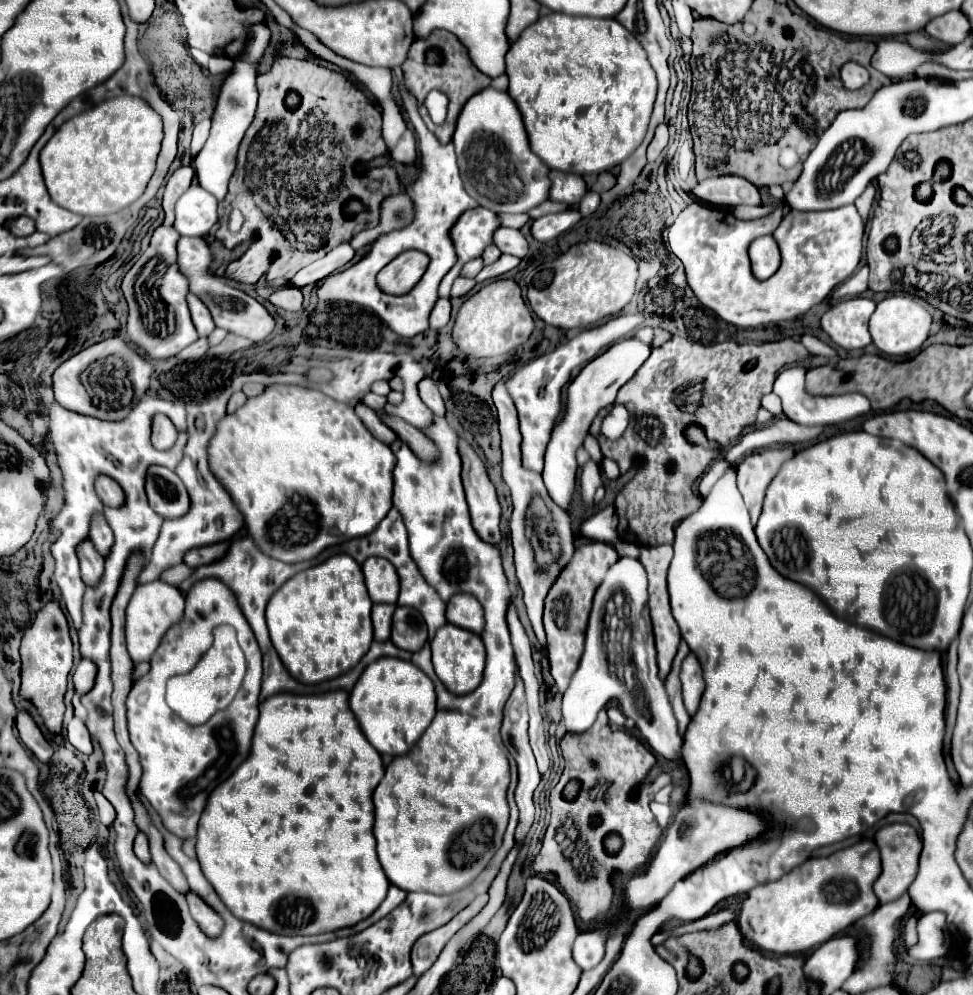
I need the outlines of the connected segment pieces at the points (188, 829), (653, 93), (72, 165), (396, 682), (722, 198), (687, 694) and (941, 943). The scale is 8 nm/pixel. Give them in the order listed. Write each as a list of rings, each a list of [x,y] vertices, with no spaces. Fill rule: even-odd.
[[[205,578],[191,586],[185,596],[185,616],[179,624],[171,626],[159,648],[151,658],[151,670],[141,676],[127,696],[127,722],[131,744],[139,752],[143,776],[139,792],[149,800],[163,820],[163,826],[179,838],[193,838],[197,834],[197,822],[205,808],[205,802],[213,788],[217,788],[235,768],[247,758],[253,738],[253,728],[259,718],[259,690],[261,690],[261,650],[255,634],[239,610],[237,598],[229,586],[219,578]],[[229,624],[237,630],[241,648],[245,648],[247,674],[243,678],[237,698],[225,708],[213,714],[205,726],[189,726],[181,722],[165,702],[165,684],[171,676],[187,672],[195,666],[199,654],[209,648],[213,638],[213,626]]]
[[[553,12],[553,14],[545,16],[545,18],[539,18],[533,26],[525,28],[523,34],[519,36],[519,40],[513,42],[513,46],[511,46],[505,60],[507,60],[507,76],[509,76],[509,96],[517,102],[517,106],[519,106],[519,110],[523,114],[531,150],[549,168],[563,170],[563,172],[573,172],[573,174],[579,174],[579,176],[599,174],[603,170],[611,170],[611,168],[619,166],[643,142],[643,138],[647,134],[649,118],[651,118],[651,112],[653,112],[653,104],[655,104],[655,98],[657,98],[657,76],[655,76],[655,70],[649,66],[647,54],[639,46],[637,38],[633,38],[633,34],[629,34],[629,30],[625,30],[615,18],[601,20],[601,18],[581,18],[581,16],[565,16],[565,14]]]
[[[119,96],[105,100],[95,108],[67,120],[47,142],[39,154],[43,178],[49,196],[57,206],[71,210],[79,216],[107,216],[131,206],[145,192],[163,140],[163,126],[159,114],[141,98]]]
[[[379,658],[365,668],[355,688],[351,690],[349,706],[367,736],[367,740],[381,754],[401,756],[417,744],[431,720],[435,718],[435,690],[433,682],[413,666],[399,658]]]
[[[713,176],[713,178],[701,180],[693,188],[693,196],[705,204],[727,206],[727,208],[735,208],[741,204],[747,204],[747,206],[761,204],[759,188],[739,176]]]
[[[689,652],[689,656],[683,660],[681,682],[683,682],[683,702],[685,702],[685,708],[693,716],[697,706],[699,706],[699,700],[703,696],[703,690],[705,690],[703,670],[701,670],[701,664],[699,664],[699,660],[697,660],[697,656],[693,652]]]
[[[943,912],[921,914],[917,922],[917,932],[919,932],[919,942],[907,950],[911,958],[931,962],[945,956],[947,942],[945,942],[945,914]]]

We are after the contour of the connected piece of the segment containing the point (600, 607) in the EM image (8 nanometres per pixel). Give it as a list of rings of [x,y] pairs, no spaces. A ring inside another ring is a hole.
[[[619,558],[609,570],[605,580],[595,592],[593,608],[589,614],[587,624],[587,636],[585,636],[585,652],[579,662],[577,672],[571,678],[571,684],[567,692],[563,694],[563,722],[567,726],[567,732],[585,732],[593,726],[597,712],[607,704],[607,700],[617,698],[623,706],[623,714],[627,718],[633,718],[643,738],[649,742],[649,746],[659,752],[667,760],[681,760],[681,736],[677,732],[677,720],[673,718],[673,710],[667,698],[665,684],[659,678],[659,666],[657,666],[657,650],[655,650],[655,638],[653,638],[653,626],[651,626],[651,614],[649,614],[649,592],[647,592],[647,572],[643,564],[635,558]]]

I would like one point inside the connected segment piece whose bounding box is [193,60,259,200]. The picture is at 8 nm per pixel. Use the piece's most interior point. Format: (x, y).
(236, 104)

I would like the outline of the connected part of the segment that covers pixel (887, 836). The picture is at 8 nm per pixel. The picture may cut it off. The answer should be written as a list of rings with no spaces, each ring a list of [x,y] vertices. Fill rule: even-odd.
[[[889,824],[889,826],[883,826],[881,830],[875,832],[875,844],[881,850],[883,870],[881,870],[881,876],[877,878],[873,888],[875,888],[875,894],[877,894],[879,902],[887,904],[891,900],[897,900],[903,892],[907,892],[909,884],[915,880],[919,852],[921,852],[923,846],[921,846],[921,840],[919,840],[915,828],[909,826],[909,824]]]

